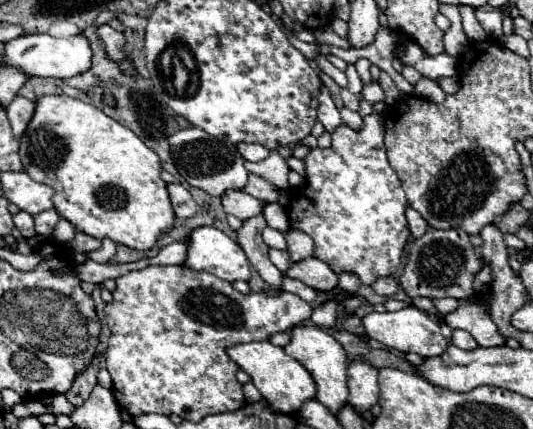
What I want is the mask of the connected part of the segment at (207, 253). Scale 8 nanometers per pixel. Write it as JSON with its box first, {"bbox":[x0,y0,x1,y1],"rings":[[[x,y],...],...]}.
{"bbox":[184,227,250,281],"rings":[[[198,227],[190,233],[184,267],[208,271],[224,281],[250,281],[250,263],[244,249],[216,227]]]}

